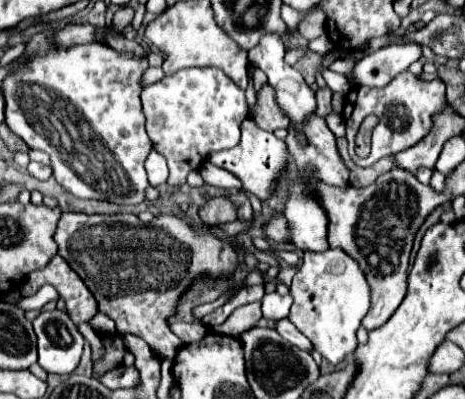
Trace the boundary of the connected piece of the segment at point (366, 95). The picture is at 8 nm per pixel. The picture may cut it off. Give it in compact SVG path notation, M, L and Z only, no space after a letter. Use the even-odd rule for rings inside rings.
M409 71L399 73L389 85L381 89L367 89L367 87L355 87L351 93L345 97L343 105L343 119L347 125L347 141L349 141L349 155L359 167L369 167L375 161L395 155L399 151L405 151L419 143L433 127L433 115L441 113L447 105L445 99L445 83L435 79L435 81L423 81ZM367 115L377 115L379 123L375 125L371 133L371 155L367 159L359 159L353 151L355 147L355 135L361 125L361 121Z

